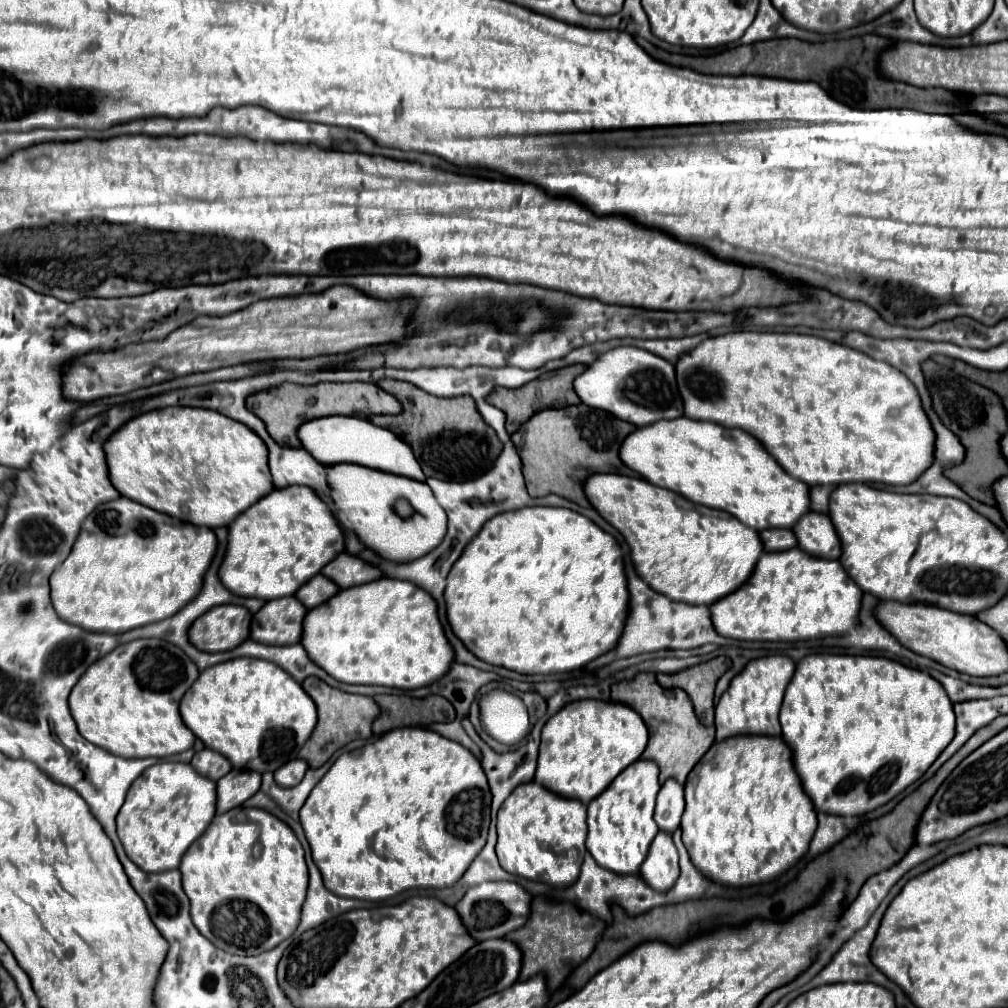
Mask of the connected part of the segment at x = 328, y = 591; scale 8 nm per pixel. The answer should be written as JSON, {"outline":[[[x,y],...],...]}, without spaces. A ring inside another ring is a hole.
{"outline":[[[315,575],[313,579],[309,579],[309,581],[295,593],[295,597],[297,597],[307,609],[313,609],[313,607],[325,603],[327,599],[331,599],[335,593],[337,593],[335,583],[331,583],[331,581],[325,579],[323,575]]]}

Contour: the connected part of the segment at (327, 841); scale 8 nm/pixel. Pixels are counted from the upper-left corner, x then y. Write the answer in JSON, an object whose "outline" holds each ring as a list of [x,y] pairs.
{"outline":[[[401,727],[351,753],[343,753],[315,785],[301,809],[301,825],[325,887],[339,895],[383,901],[407,889],[453,887],[477,857],[489,829],[489,785],[477,757],[435,731]]]}

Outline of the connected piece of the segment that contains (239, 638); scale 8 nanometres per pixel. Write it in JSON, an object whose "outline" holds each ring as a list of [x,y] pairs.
{"outline":[[[219,605],[197,617],[189,627],[189,643],[205,653],[229,651],[249,637],[251,613],[239,605]]]}

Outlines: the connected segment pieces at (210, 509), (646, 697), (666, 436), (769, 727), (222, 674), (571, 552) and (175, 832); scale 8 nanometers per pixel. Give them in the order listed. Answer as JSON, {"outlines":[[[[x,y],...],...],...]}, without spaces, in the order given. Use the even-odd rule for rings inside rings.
{"outlines":[[[[177,405],[141,413],[109,435],[105,441],[105,457],[109,481],[121,497],[193,525],[229,525],[247,507],[273,491],[273,483],[269,483],[265,443],[261,443],[261,439],[257,439],[257,435],[243,423],[209,409]]],[[[637,673],[631,681],[615,683],[611,699],[633,707],[643,717],[649,729],[649,745],[641,757],[657,761],[661,767],[659,781],[665,783],[665,779],[673,777],[683,785],[689,771],[715,741],[715,727],[705,727],[697,721],[689,695],[683,689],[663,689],[653,673]]],[[[687,417],[659,421],[653,425],[637,427],[633,433],[629,433],[621,445],[619,457],[645,481],[675,491],[699,505],[727,511],[755,531],[763,531],[765,527],[791,529],[797,523],[797,517],[809,511],[809,485],[785,475],[779,463],[757,443],[757,439],[745,435],[741,429],[725,429],[711,421],[693,421]]],[[[767,655],[749,661],[743,671],[733,677],[729,689],[719,699],[715,709],[717,741],[729,735],[781,735],[779,709],[793,671],[795,661],[787,655]]],[[[245,657],[231,659],[201,671],[193,687],[181,699],[179,711],[183,723],[195,733],[195,737],[203,741],[207,749],[225,755],[235,769],[249,769],[257,773],[275,771],[283,763],[295,759],[317,723],[317,707],[313,699],[291,675],[285,675],[285,671],[281,671],[281,667],[273,667],[273,663]]],[[[525,507],[515,509],[507,513],[499,513],[489,519],[489,523],[483,525],[483,529],[477,533],[477,537],[471,539],[471,543],[463,549],[463,555],[455,561],[455,565],[449,571],[447,585],[445,585],[445,611],[447,621],[455,633],[463,641],[463,645],[481,661],[499,665],[517,673],[535,675],[535,673],[565,673],[575,671],[593,661],[597,655],[603,655],[617,643],[617,635],[621,635],[621,623],[625,619],[625,607],[629,607],[629,591],[625,591],[625,573],[623,573],[623,551],[619,543],[605,531],[601,531],[593,521],[587,517],[563,509],[563,507]]],[[[157,763],[147,767],[143,775],[137,777],[129,787],[125,803],[117,813],[117,833],[125,847],[125,853],[139,869],[147,873],[177,869],[183,853],[195,839],[199,839],[199,835],[205,833],[211,819],[215,817],[215,801],[215,783],[205,779],[203,775],[197,775],[197,771],[193,771],[189,763]]]]}

